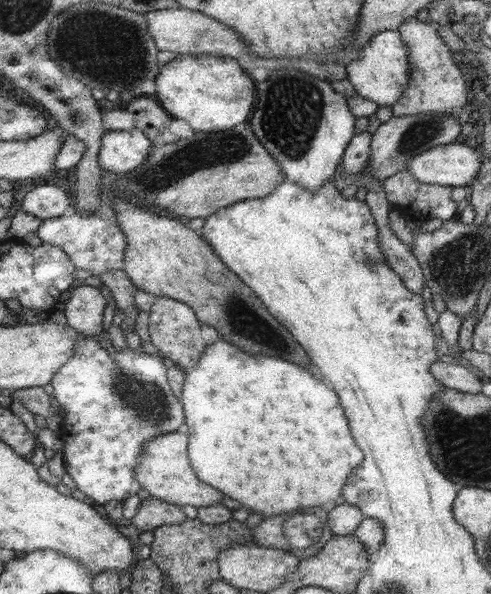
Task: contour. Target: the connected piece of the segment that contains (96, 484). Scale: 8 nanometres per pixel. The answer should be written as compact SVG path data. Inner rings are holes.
M91 338L85 340L79 340L77 344L78 349L74 353L74 357L71 358L66 364L56 373L56 377L53 378L51 383L54 392L53 397L60 405L62 411L63 421L61 423L60 434L66 441L64 449L64 458L68 467L68 474L75 481L77 488L88 497L93 499L96 504L104 504L109 501L117 500L123 501L126 497L135 494L140 489L139 483L135 480L135 467L139 462L140 451L143 450L143 445L148 439L155 438L158 435L168 434L169 432L176 431L176 429L184 421L183 404L179 398L171 390L170 384L167 380L167 370L163 365L161 357L156 354L147 354L145 352L134 352L130 348L126 348L123 351L107 352L105 347L107 345L99 345Z

